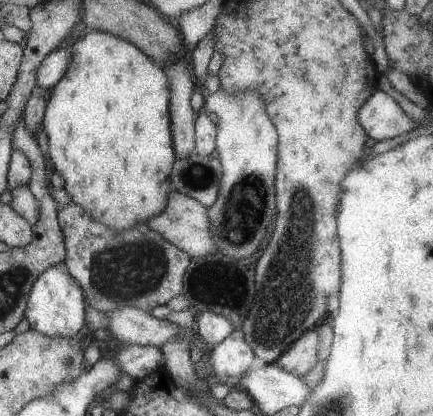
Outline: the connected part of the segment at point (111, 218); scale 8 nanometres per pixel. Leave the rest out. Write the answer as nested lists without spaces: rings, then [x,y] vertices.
[[[88,30],[71,46],[67,72],[48,96],[43,127],[49,140],[49,163],[65,180],[71,201],[117,232],[146,223],[167,206],[169,176],[176,160],[170,99],[169,80],[162,66],[129,40],[103,30]]]

